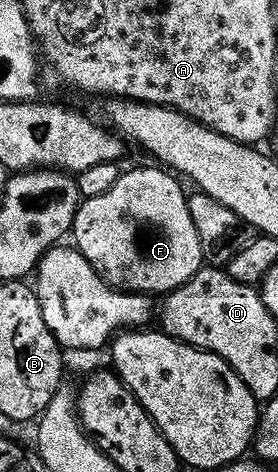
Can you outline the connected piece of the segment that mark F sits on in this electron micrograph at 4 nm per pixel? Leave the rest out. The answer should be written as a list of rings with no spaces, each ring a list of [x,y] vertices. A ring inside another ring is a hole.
[[[152,166],[122,170],[119,181],[107,193],[81,199],[71,238],[110,287],[157,297],[183,285],[183,281],[202,267],[203,260],[199,233],[195,233],[195,224],[187,209],[187,191],[177,184],[176,174]]]

